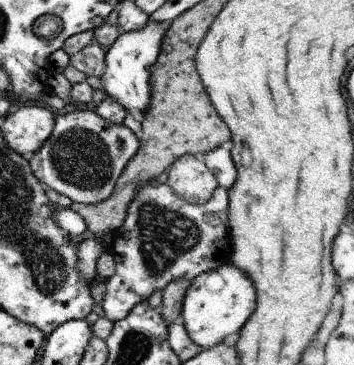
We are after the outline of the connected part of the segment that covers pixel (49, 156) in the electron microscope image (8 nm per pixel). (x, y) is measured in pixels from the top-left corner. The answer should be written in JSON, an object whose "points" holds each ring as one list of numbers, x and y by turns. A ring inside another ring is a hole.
{"points":[[75,107,73,112,54,116,54,129,51,136,43,142,43,146,29,157,30,168,42,184,46,184,70,198,73,203,86,205,101,204,113,194,117,179,121,176,127,163,137,154,140,145,140,136,131,132,125,124,111,124,103,120,97,112]]}

